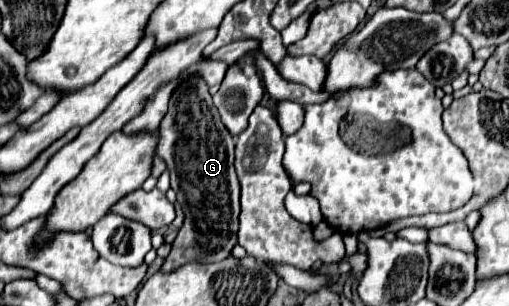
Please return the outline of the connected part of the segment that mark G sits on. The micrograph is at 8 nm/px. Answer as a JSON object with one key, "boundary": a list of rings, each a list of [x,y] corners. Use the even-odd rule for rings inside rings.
{"boundary":[[[186,79],[186,83],[182,83],[182,87],[170,97],[168,113],[158,129],[156,155],[166,161],[172,189],[178,191],[178,203],[186,215],[160,271],[170,273],[192,261],[214,263],[230,257],[238,241],[240,215],[240,185],[234,173],[234,141],[220,121],[208,85],[202,83],[202,79]]]}

